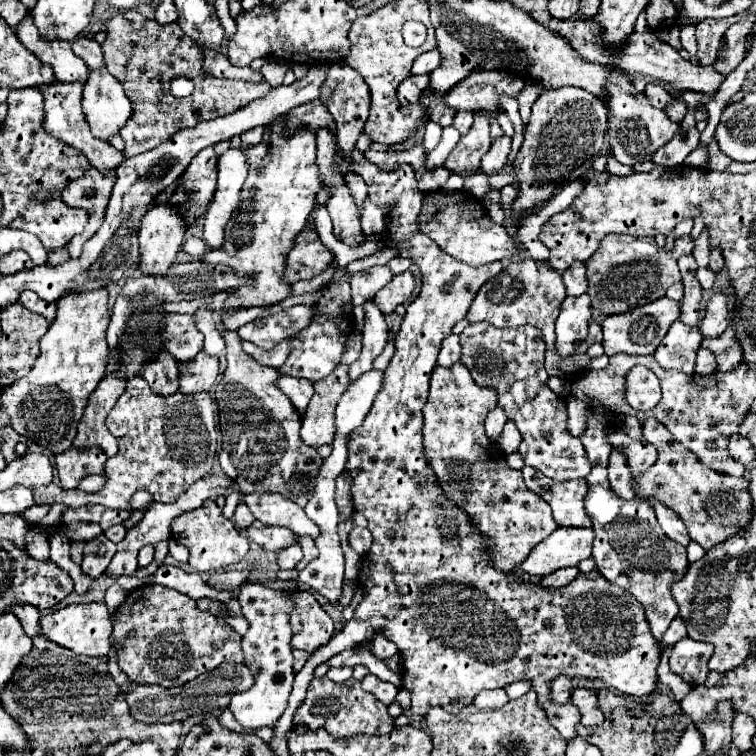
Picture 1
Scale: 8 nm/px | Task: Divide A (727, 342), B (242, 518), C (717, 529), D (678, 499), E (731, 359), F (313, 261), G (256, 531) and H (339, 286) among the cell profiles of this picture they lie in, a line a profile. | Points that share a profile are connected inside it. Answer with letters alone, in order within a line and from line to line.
A E
B
C D
F
G
H

